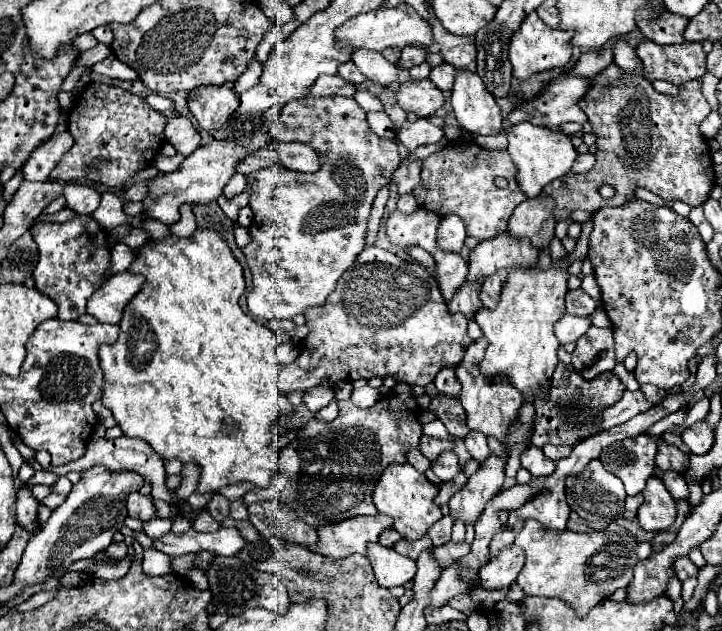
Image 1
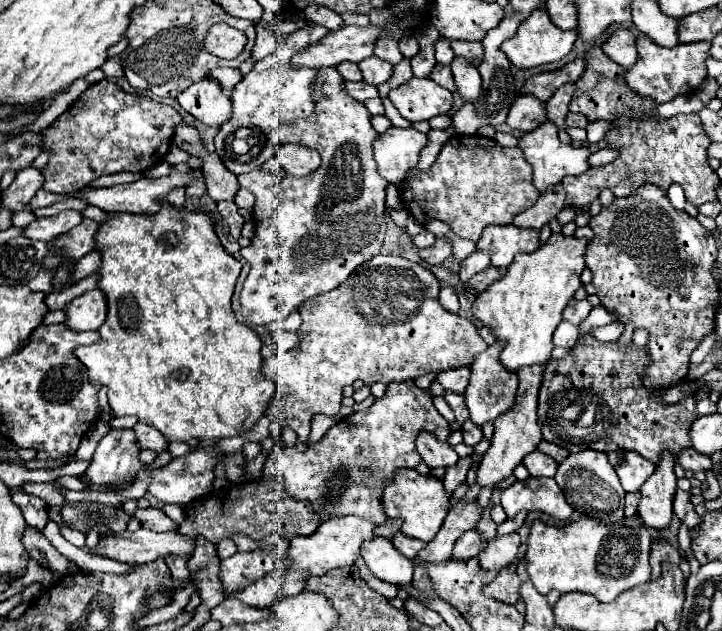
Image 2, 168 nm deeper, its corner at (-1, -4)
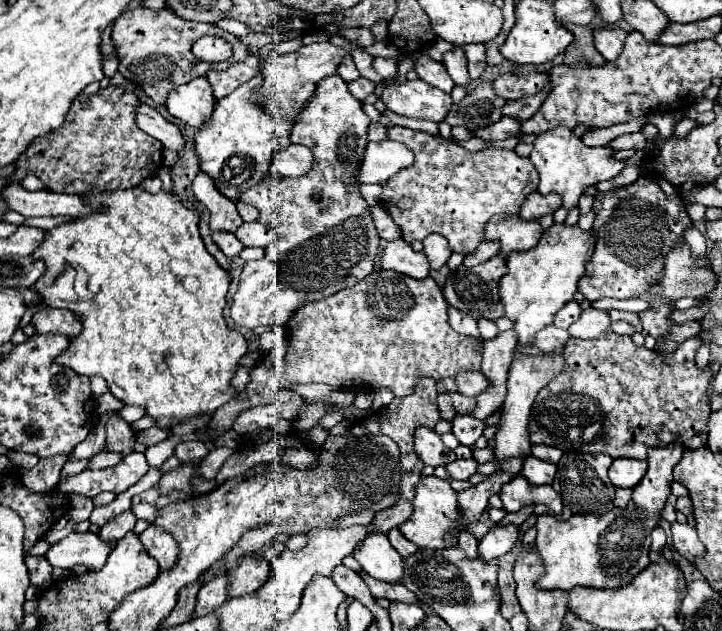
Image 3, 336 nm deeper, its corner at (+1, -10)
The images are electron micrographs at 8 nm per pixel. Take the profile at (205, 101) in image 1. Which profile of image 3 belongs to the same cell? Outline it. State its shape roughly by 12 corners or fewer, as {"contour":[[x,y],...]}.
{"contour":[[206,77],[170,91],[166,109],[182,123],[202,127],[216,99]]}

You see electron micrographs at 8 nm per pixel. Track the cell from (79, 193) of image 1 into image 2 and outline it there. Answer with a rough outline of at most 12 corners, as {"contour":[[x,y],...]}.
{"contour":[[80,211],[34,219],[22,235],[50,243],[82,221]]}

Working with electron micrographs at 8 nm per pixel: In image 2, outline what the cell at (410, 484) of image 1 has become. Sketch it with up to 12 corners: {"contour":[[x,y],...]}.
{"contour":[[398,469],[384,511],[402,533],[432,541],[450,509],[434,475]]}

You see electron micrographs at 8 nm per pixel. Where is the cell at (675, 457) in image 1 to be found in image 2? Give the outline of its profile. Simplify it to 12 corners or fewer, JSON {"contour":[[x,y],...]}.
{"contour":[[580,333],[546,363],[542,437],[652,463],[692,445],[696,399],[642,383],[648,347]]}

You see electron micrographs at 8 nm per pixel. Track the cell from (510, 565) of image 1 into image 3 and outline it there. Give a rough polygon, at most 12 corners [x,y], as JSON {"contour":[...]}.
{"contour":[[494,527],[478,545],[484,561],[500,559],[518,539],[518,527]]}

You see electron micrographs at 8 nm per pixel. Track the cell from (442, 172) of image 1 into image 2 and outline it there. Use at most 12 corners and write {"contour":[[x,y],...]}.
{"contour":[[450,137],[402,207],[478,243],[538,189],[518,147]]}

